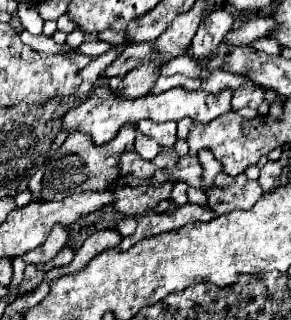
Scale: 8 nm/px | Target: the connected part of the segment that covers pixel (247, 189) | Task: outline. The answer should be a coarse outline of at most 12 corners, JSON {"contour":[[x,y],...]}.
{"contour":[[220,173],[206,189],[218,215],[252,209],[262,197],[258,181]]}

